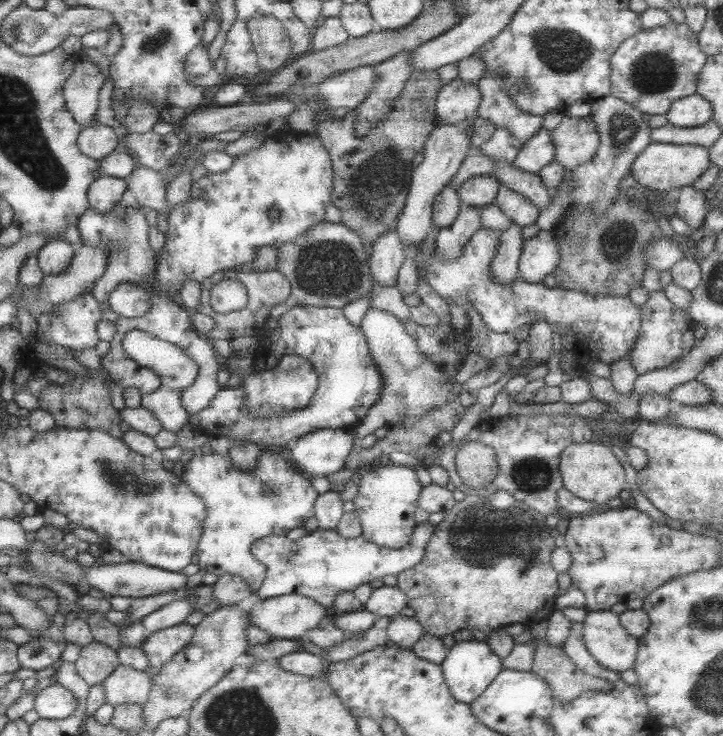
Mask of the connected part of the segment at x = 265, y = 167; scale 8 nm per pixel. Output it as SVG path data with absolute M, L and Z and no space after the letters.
M308 134L307 136L293 138L293 140L291 138L289 140L277 140L277 138L266 137L265 141L254 148L254 150L249 150L246 154L233 158L231 167L227 168L226 172L220 174L207 173L203 177L191 182L187 201L181 205L171 207L169 212L165 214L167 224L165 243L159 249L159 255L157 255L157 261L155 261L153 267L155 290L166 293L169 288L178 289L183 280L195 280L195 282L200 283L201 280L205 280L205 278L211 276L211 274L215 274L215 272L231 270L241 266L241 264L251 262L251 258L255 256L255 250L259 246L276 247L283 244L283 242L291 242L301 234L304 234L309 227L323 223L323 208L325 208L327 202L331 201L331 178L333 178L332 165L330 164L327 152L323 149L320 142L317 141L315 134Z

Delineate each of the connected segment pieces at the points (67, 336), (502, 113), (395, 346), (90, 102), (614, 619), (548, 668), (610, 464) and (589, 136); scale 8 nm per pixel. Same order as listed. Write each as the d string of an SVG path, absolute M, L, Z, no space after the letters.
M90 291L75 299L55 305L55 314L41 314L36 318L41 331L41 342L59 344L71 352L83 348L93 348L99 339L96 326L99 320L100 302Z
M483 73L476 86L480 93L480 102L475 116L479 121L486 121L493 127L509 132L521 145L540 131L542 118L531 116L516 108L515 102L502 86L501 75Z
M369 307L358 324L365 338L371 362L381 377L381 393L379 401L367 409L365 417L356 424L353 444L377 428L388 428L401 420L415 420L449 402L456 402L459 396L459 385L453 385L452 379L442 374L433 361L429 361L423 353L419 353L415 339L407 334L405 327L395 316L383 310Z
M79 52L79 62L65 76L62 83L64 110L81 128L88 126L98 107L98 92L104 83L104 75L97 66Z
M609 610L587 612L580 626L587 652L603 668L618 673L631 668L638 650L637 639L620 626L617 614Z
M537 642L529 672L545 682L558 702L570 702L585 690L603 691L610 686L601 678L577 670L560 647L545 642Z
M595 442L569 444L561 451L558 458L558 470L562 486L567 492L585 502L603 504L615 498L624 488L625 473L619 460L609 446Z
M563 117L549 131L553 159L565 172L590 162L598 148L598 135L589 117Z

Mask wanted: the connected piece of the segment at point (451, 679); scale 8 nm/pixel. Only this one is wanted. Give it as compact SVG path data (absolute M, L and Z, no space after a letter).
M456 642L439 664L443 680L451 696L457 702L469 705L478 694L499 674L501 659L493 654L486 642Z

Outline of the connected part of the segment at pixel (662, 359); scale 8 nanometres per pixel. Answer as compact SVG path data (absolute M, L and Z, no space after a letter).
M649 291L647 300L639 307L640 332L629 350L629 361L637 375L665 369L669 364L683 358L695 344L693 340L694 325L686 316L686 312L679 310L666 299L662 291Z

